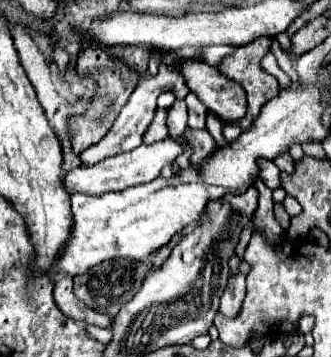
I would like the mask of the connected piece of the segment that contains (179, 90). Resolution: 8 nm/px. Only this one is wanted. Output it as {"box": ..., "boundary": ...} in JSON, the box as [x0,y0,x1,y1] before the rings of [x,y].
{"box":[80,46,202,164],"boundary":[[[186,46],[186,50],[174,50],[174,56],[170,58],[170,62],[166,62],[166,66],[160,66],[160,70],[158,70],[158,74],[156,74],[154,78],[142,78],[142,80],[138,82],[136,90],[132,92],[128,104],[126,104],[126,106],[122,108],[122,112],[118,114],[118,118],[116,118],[114,126],[110,128],[110,132],[108,132],[96,146],[90,146],[88,150],[84,150],[84,152],[80,154],[80,158],[82,158],[84,164],[94,164],[94,162],[100,162],[102,158],[110,158],[110,156],[114,156],[114,154],[130,152],[130,150],[134,150],[136,146],[140,146],[140,144],[142,144],[142,136],[144,136],[146,128],[150,126],[152,116],[154,116],[154,112],[156,112],[156,98],[158,98],[162,92],[170,90],[170,92],[176,94],[178,100],[184,100],[184,98],[186,98],[186,94],[190,92],[190,88],[186,86],[186,82],[182,82],[182,74],[178,74],[178,70],[174,70],[174,58],[198,58],[198,60],[202,60],[202,48]]]}

